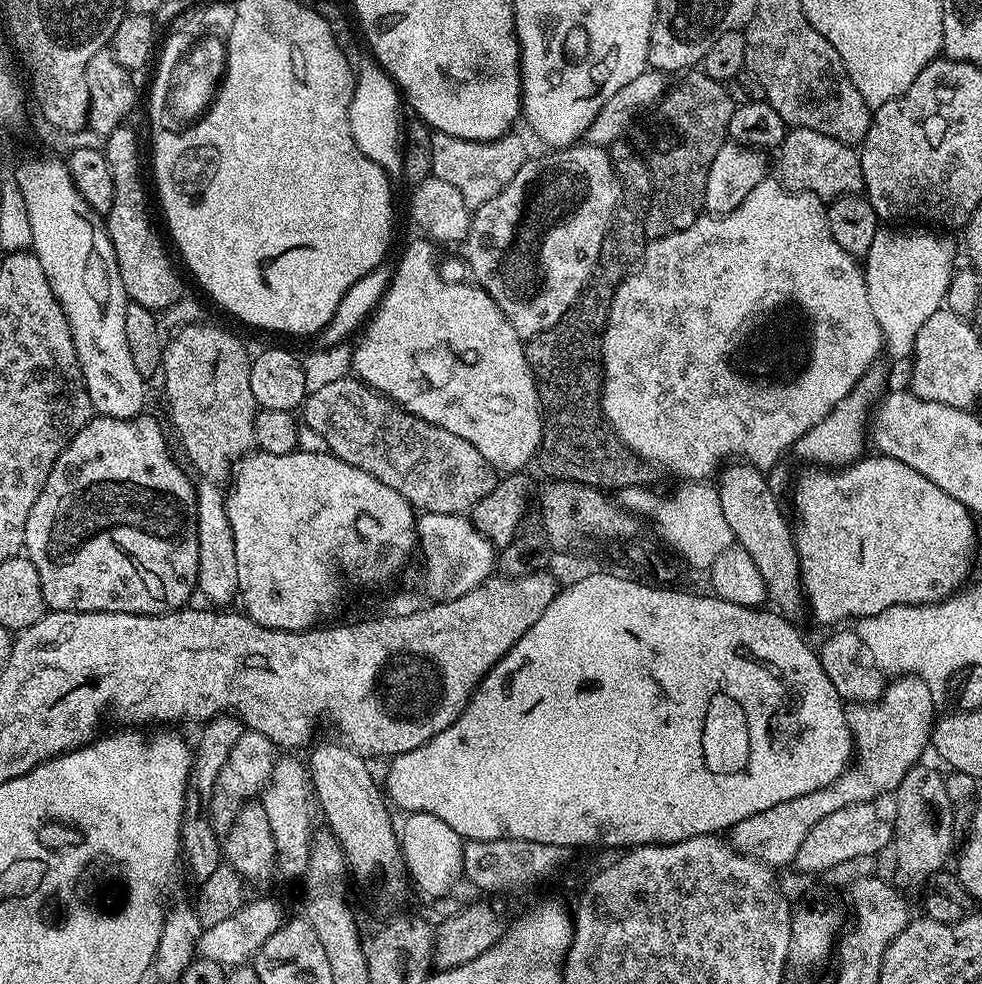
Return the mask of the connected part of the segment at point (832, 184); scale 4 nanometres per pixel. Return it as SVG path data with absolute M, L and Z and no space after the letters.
M792 128L785 131L778 155L778 179L789 192L811 192L813 196L831 202L837 196L850 196L864 191L859 151L853 145L838 142L826 134L818 134L818 130Z

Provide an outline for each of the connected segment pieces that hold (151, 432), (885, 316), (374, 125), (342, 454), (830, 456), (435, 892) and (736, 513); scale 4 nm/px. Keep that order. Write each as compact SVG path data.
M141 414L133 418L133 420L123 420L122 418L110 418L109 416L93 415L86 426L82 426L82 430L78 430L78 434L74 434L74 438L62 450L62 454L54 462L54 466L50 470L50 478L46 478L46 486L42 486L42 494L38 494L38 502L34 502L34 506L30 510L30 518L26 518L26 534L24 535L23 551L26 553L28 560L34 562L34 570L38 570L38 574L42 578L42 594L44 595L45 605L53 612L125 612L126 614L138 614L139 616L157 616L163 612L177 611L189 603L188 600L192 596L192 591L197 591L198 585L196 575L198 574L198 522L196 521L196 484L186 473L180 469L178 461L172 457L172 452L168 449L168 440L164 437L164 428L149 414Z
M880 226L874 242L870 242L868 255L863 257L866 294L870 294L870 310L874 310L884 335L883 351L896 360L907 361L911 357L916 335L926 318L945 307L957 263L956 244L948 236L951 235L920 226Z
M374 61L359 64L354 98L351 100L350 124L355 144L371 161L382 166L396 182L404 173L404 121L400 118L402 96L392 77Z
M349 374L338 378L338 382L329 382L322 390L314 390L304 398L302 413L303 423L310 430L322 434L326 438L326 446L332 455L350 462L350 466L358 466L358 470L366 470L378 482L390 486L390 490L398 490L402 498L406 498L413 509L421 513L464 514L467 513L498 483L498 473L466 442L466 438L458 438L458 434L450 434L450 430L442 430L442 426L434 426L414 414L410 414L399 404L389 400L371 386L357 380Z
M873 366L864 373L864 377L854 386L854 390L826 418L815 424L802 438L798 438L794 445L802 459L808 460L812 466L847 466L865 455L866 429L870 423L870 413L874 405L885 395L884 372L880 366Z
M409 812L403 817L404 828L399 829L400 850L404 854L407 875L413 885L417 884L428 898L447 896L464 875L462 854L465 841L442 818L434 818L429 812Z
M732 462L721 467L718 473L720 484L717 483L715 489L722 504L723 516L733 531L735 543L746 550L746 554L750 554L754 566L758 566L758 574L762 574L766 582L771 607L782 616L796 618L800 611L805 611L806 601L800 581L794 528L786 512L784 517L784 512L764 476L767 475L753 464Z

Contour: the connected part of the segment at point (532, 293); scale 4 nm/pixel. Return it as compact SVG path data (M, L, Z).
M577 142L570 148L552 150L547 154L549 156L540 156L537 160L525 159L518 174L514 174L514 178L510 178L510 182L506 182L503 190L494 194L494 198L490 198L472 212L468 237L462 242L464 256L468 259L468 268L472 271L473 277L471 276L471 279L485 292L488 292L490 298L494 298L494 302L502 310L502 314L508 319L510 326L514 326L514 330L521 338L531 338L553 328L580 296L581 290L586 287L589 278L592 277L592 271L600 257L602 240L605 237L604 224L607 223L613 201L616 200L616 181L613 180L612 176L612 171L615 168L608 166L607 148L599 148L596 144L587 142Z

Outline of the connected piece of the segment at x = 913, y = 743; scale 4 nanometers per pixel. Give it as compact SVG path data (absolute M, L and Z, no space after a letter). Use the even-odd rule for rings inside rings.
M903 675L893 679L885 687L879 700L872 704L845 703L844 713L850 726L850 734L854 741L854 763L834 782L822 790L814 790L805 796L790 798L790 802L778 802L778 806L770 806L770 810L762 810L762 814L750 814L750 818L742 818L730 830L730 843L744 856L754 858L767 864L773 870L780 870L783 864L791 865L798 854L798 846L806 842L806 834L826 818L826 814L834 814L834 810L842 810L846 806L867 804L879 801L879 796L895 793L906 772L921 763L924 751L929 751L934 721L937 719L937 697L933 696L930 686L917 676Z

